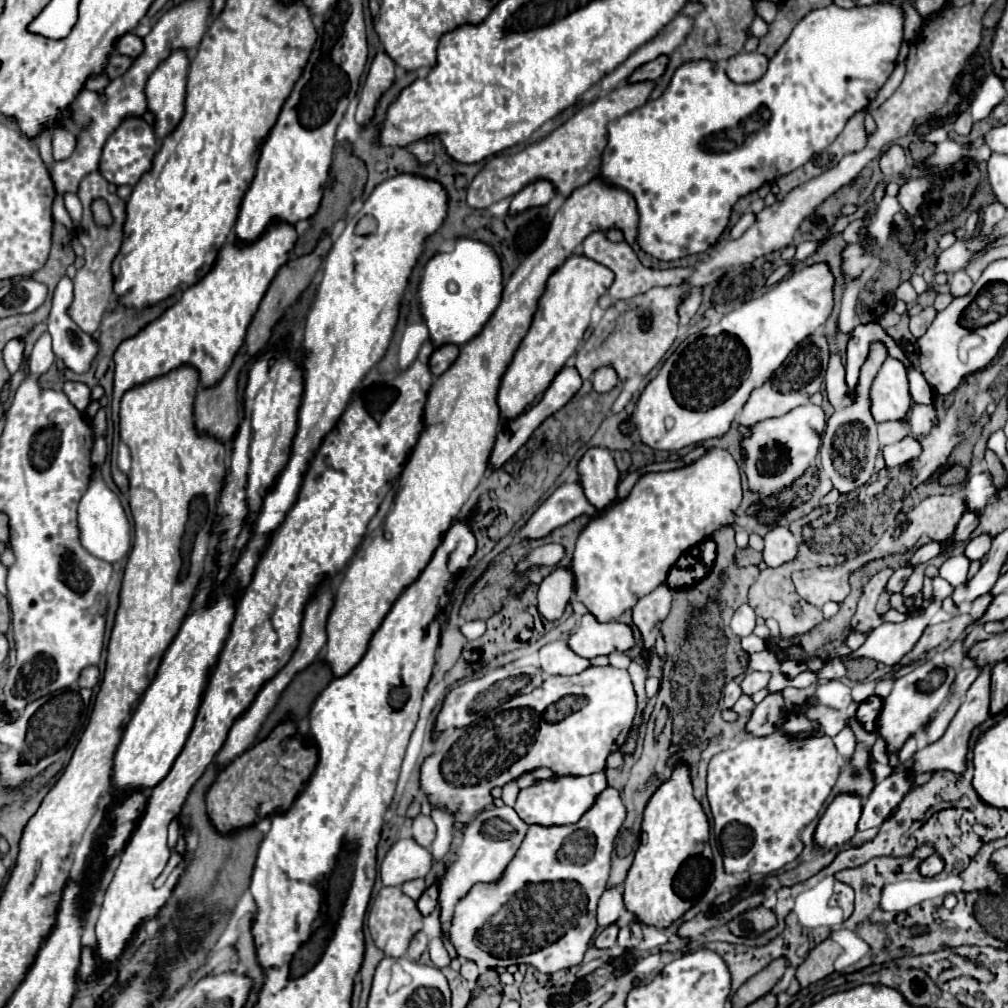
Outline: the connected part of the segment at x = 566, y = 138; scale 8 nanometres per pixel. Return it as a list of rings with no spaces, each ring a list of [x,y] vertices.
[[[653,81],[621,85],[611,93],[607,93],[603,99],[597,99],[581,107],[571,119],[567,119],[561,127],[557,127],[541,141],[527,145],[523,151],[515,155],[497,155],[489,159],[467,189],[467,205],[473,209],[487,209],[489,205],[501,199],[513,197],[525,185],[535,183],[539,179],[551,181],[559,195],[569,197],[575,189],[587,185],[599,175],[601,153],[607,145],[607,123],[625,113],[631,113],[635,107],[641,107],[649,99],[651,91],[653,91]]]

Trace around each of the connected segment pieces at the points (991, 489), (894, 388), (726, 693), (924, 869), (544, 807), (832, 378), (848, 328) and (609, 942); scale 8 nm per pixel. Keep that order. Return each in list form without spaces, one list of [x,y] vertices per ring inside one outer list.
[[[983,469],[983,471],[975,473],[975,475],[969,475],[965,485],[963,485],[965,511],[985,509],[995,493],[997,493],[997,489],[995,489],[993,477],[991,477],[991,473],[987,469]]]
[[[887,357],[871,385],[871,415],[877,423],[905,419],[909,403],[905,365],[899,359]]]
[[[735,681],[727,683],[725,689],[723,689],[723,705],[725,705],[727,709],[731,709],[741,695],[743,695],[743,693],[741,693],[741,687],[739,687]]]
[[[933,853],[931,857],[927,857],[927,859],[921,863],[919,871],[921,871],[921,875],[923,875],[923,877],[933,877],[933,875],[941,873],[941,871],[943,871],[943,867],[945,867],[945,861],[943,861],[937,853]]]
[[[591,773],[583,777],[575,775],[555,775],[555,779],[537,779],[531,787],[521,789],[513,809],[527,825],[555,827],[577,823],[595,803],[595,799],[607,789],[605,773]]]
[[[831,353],[829,357],[825,381],[827,381],[827,393],[831,405],[839,405],[847,395],[847,385],[845,385],[845,367],[837,353]]]
[[[854,279],[843,294],[839,315],[839,329],[843,333],[850,334],[860,323],[856,309],[858,305],[858,293],[860,291],[860,279]]]
[[[609,925],[609,927],[605,927],[605,929],[597,935],[597,939],[593,941],[593,945],[595,945],[595,947],[601,947],[601,949],[613,947],[615,941],[617,941],[617,931],[619,931],[617,925]]]

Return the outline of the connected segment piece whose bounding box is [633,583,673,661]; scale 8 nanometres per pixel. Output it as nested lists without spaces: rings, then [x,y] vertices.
[[[663,583],[653,593],[641,597],[633,607],[633,623],[637,625],[643,637],[641,657],[645,661],[651,659],[651,649],[655,647],[655,637],[659,633],[659,627],[671,609],[671,595],[673,595],[671,589]]]

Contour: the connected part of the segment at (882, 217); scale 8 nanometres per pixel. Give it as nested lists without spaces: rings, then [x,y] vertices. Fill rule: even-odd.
[[[888,183],[885,197],[883,197],[883,201],[877,207],[873,223],[869,225],[869,233],[879,241],[879,245],[883,245],[889,239],[893,215],[901,211],[901,203],[897,201],[899,189],[900,186],[897,183]]]

